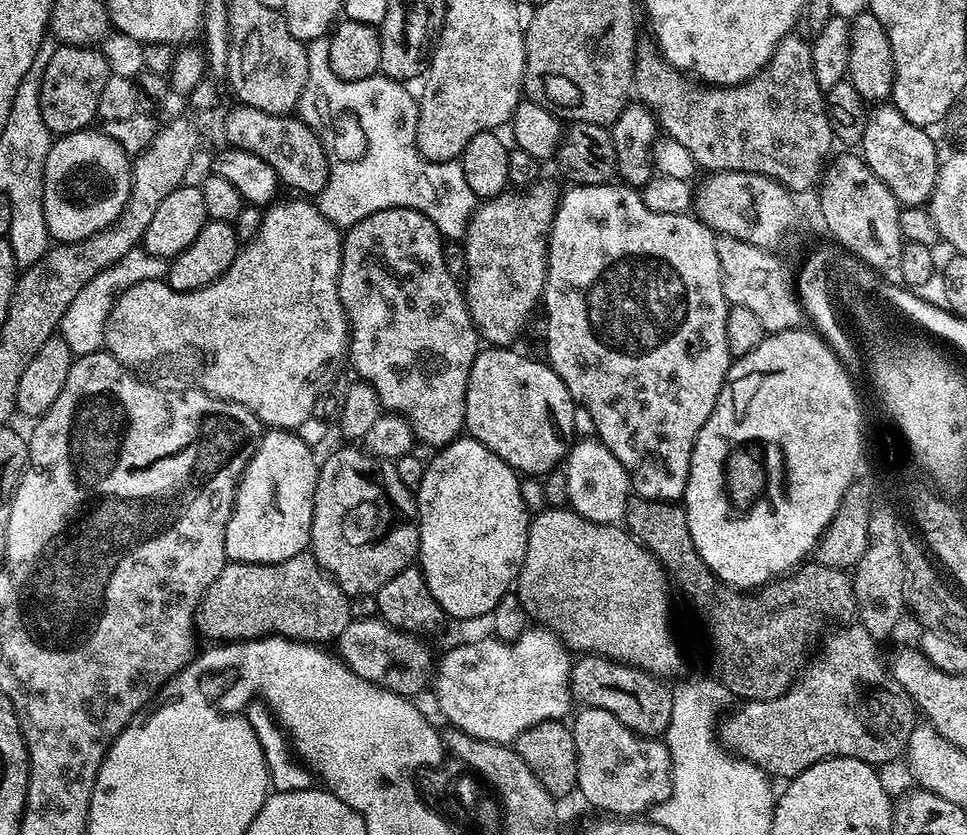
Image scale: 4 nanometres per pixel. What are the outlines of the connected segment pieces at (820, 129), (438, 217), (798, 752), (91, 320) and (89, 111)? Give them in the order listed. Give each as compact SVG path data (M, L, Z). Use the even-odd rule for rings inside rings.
M796 35L785 36L784 41L776 47L776 53L772 55L768 65L748 83L735 84L729 88L709 86L681 72L655 51L652 51L653 53L641 51L636 62L634 81L637 93L642 93L638 98L639 103L651 108L658 117L663 131L680 142L693 156L697 165L701 169L708 168L709 173L757 172L772 176L785 188L795 190L797 193L804 192L815 184L817 187L833 155L834 137L828 121L826 93L818 86L818 78L814 78L811 43Z
M327 38L311 41L307 49L308 81L298 116L314 125L330 157L328 181L318 194L321 214L337 228L347 230L378 210L413 208L429 216L449 241L463 241L478 201L470 182L466 182L463 163L428 160L420 152L416 145L420 117L417 97L412 97L401 81L383 74L361 80L338 78L328 64Z
M855 631L853 636L848 636L848 644L832 644L832 648L828 648L828 652L832 652L832 656L828 656L828 660L824 660L824 664L816 664L815 668L812 668L812 676L808 676L808 680L804 680L804 684L800 684L800 688L794 690L789 688L787 692L784 692L781 696L774 697L772 700L745 699L740 704L742 705L741 708L734 709L728 717L725 715L718 728L719 739L727 749L761 767L773 777L784 776L783 778L791 778L802 770L814 766L819 760L829 760L832 756L854 758L854 718L918 718L916 707L910 698L910 694L906 694L906 690L902 690L900 683L892 677L885 657L883 660L880 657L879 650L876 648L879 648L877 641L867 634L861 635L859 631Z
M141 246L130 250L130 254L126 254L126 258L122 258L108 269L105 275L93 278L92 283L80 291L78 298L74 298L72 307L66 310L66 314L60 320L59 335L70 346L73 357L101 351L106 344L108 316L112 312L112 307L116 305L116 299L138 282L164 280L169 267L169 261L165 257L155 256L153 252Z
M60 46L45 69L41 90L40 109L48 131L53 134L85 131L91 125L88 123L97 119L98 98L102 98L102 90L106 87L109 75L108 62L103 51L92 46Z

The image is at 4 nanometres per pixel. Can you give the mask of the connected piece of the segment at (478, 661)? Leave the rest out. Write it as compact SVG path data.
M528 626L520 636L512 640L507 641L501 638L493 639L494 640L476 640L473 644L460 644L457 648L450 649L441 660L439 657L438 663L435 665L434 689L436 688L436 700L440 703L440 708L444 711L445 718L452 723L451 727L470 734L479 740L486 740L488 742L494 742L495 744L511 745L518 738L518 734L530 730L530 726L534 726L538 722L564 720L565 717L567 717L567 712L570 711L569 713L571 713L573 711L572 704L574 705L574 697L572 695L572 666L574 656L568 645L561 639L560 633L548 626L542 626L542 628Z

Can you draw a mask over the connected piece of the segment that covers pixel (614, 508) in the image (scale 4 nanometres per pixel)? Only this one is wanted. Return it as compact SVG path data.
M598 438L591 439L577 439L568 453L568 504L573 512L596 524L619 525L627 517L630 507L628 472L602 441Z

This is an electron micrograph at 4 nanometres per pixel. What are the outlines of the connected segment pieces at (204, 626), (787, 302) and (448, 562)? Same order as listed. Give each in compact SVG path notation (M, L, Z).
M301 554L277 564L232 562L208 587L208 593L200 598L195 614L196 632L203 639L205 636L208 642L243 642L273 634L305 642L335 642L354 619L354 600L352 604L351 598L344 585L328 573L312 554Z
M717 235L718 262L722 274L722 290L731 306L747 306L753 314L762 318L765 333L789 332L805 323L804 308L796 292L796 277L793 269L784 265L784 260L775 251L759 248L728 235Z
M457 438L450 444L443 445L440 452L430 460L430 471L426 476L426 484L432 487L432 497L428 500L428 509L423 509L420 520L420 555L422 567L428 578L432 581L435 591L442 597L444 609L449 617L451 616L477 616L483 618L499 609L500 603L504 600L504 595L512 588L512 583L520 576L520 571L524 568L524 559L530 556L530 543L528 540L528 527L530 525L530 508L526 503L526 492L520 489L521 477L515 468L510 467L498 454L494 454L482 442L471 438Z

